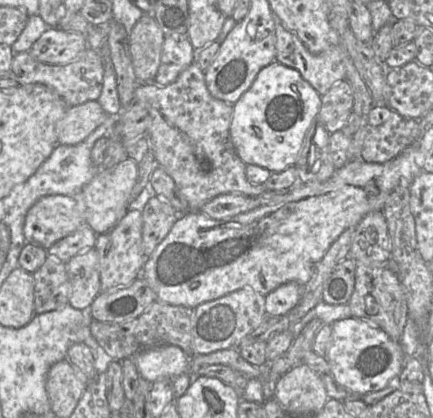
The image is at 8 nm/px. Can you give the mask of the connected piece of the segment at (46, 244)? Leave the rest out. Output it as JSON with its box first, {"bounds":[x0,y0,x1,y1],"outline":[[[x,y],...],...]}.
{"bounds":[23,195,85,249],"outline":[[[69,195],[41,197],[28,210],[23,234],[26,243],[48,249],[85,224],[77,202]]]}

